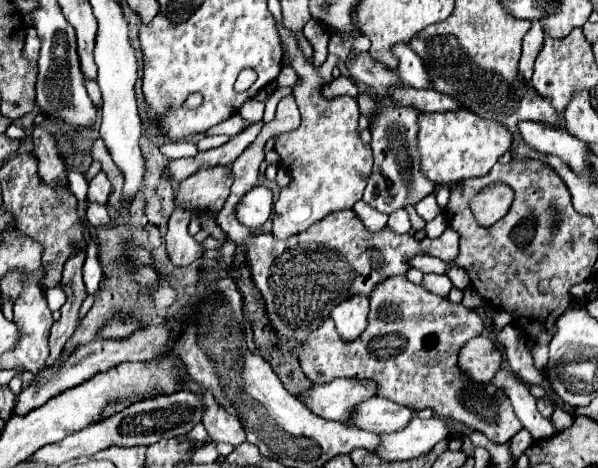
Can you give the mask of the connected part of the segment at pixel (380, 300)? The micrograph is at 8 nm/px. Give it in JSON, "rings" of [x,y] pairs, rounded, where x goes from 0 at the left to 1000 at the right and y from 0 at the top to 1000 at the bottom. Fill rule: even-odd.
{"rings":[[[666,585],[666,590],[652,590],[652,594],[639,598],[639,603],[635,603],[635,607],[629,607],[629,615],[619,624],[615,697],[612,697],[612,705],[602,714],[602,722],[595,722],[595,726],[589,726],[589,731],[575,731],[575,726],[572,726],[572,718],[562,709],[555,679],[545,679],[545,684],[538,688],[538,697],[535,697],[532,705],[525,705],[522,714],[515,714],[515,722],[502,735],[502,744],[498,744],[498,769],[502,769],[505,795],[512,799],[512,808],[515,808],[518,816],[542,821],[542,816],[555,816],[555,812],[562,812],[562,808],[625,812],[625,816],[632,821],[632,846],[635,846],[635,850],[642,846],[642,850],[649,850],[649,855],[656,855],[656,859],[666,859],[666,863],[672,863],[672,868],[682,868],[686,876],[722,872],[729,889],[736,889],[736,893],[756,893],[756,897],[763,897],[763,902],[773,902],[773,906],[779,906],[786,919],[799,919],[799,923],[813,927],[813,936],[816,936],[816,940],[823,940],[823,944],[829,944],[829,949],[843,949],[843,944],[849,944],[860,927],[866,927],[866,923],[873,919],[873,906],[866,902],[866,893],[863,893],[863,885],[860,885],[860,876],[856,876],[856,863],[853,863],[853,859],[849,859],[849,850],[846,850],[836,833],[829,833],[823,821],[796,821],[796,816],[783,812],[779,803],[773,803],[769,786],[763,782],[769,739],[776,739],[776,731],[783,731],[786,722],[803,718],[803,714],[806,714],[806,705],[809,705],[809,701],[806,701],[806,679],[803,679],[793,662],[783,662],[783,658],[779,658],[779,654],[773,654],[773,650],[756,650],[749,637],[739,637],[739,632],[729,632],[729,628],[722,628],[722,624],[716,624],[716,620],[706,620],[702,611],[689,607],[679,590],[669,590],[669,585]]]}

